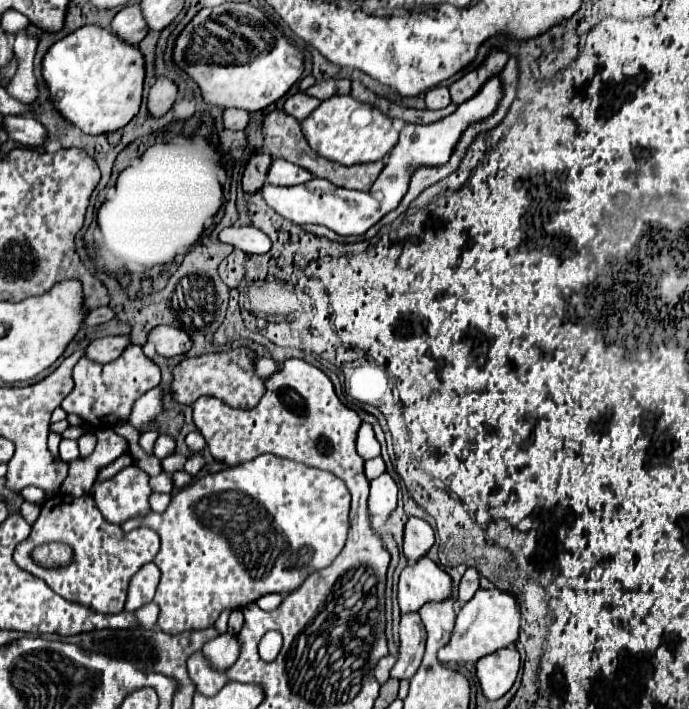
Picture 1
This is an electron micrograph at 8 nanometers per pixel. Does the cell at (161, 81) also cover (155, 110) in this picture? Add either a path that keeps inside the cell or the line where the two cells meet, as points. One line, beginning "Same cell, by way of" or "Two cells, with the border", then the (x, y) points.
Same cell, by way of (156, 96)

